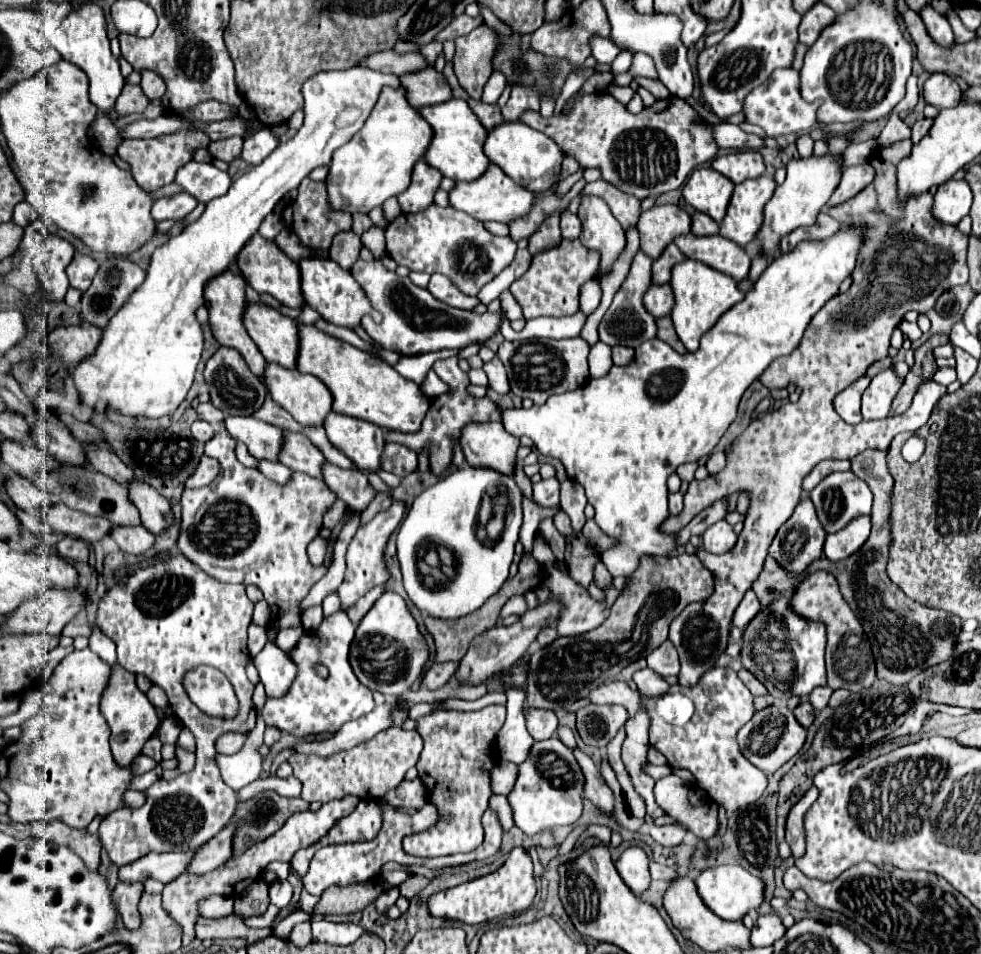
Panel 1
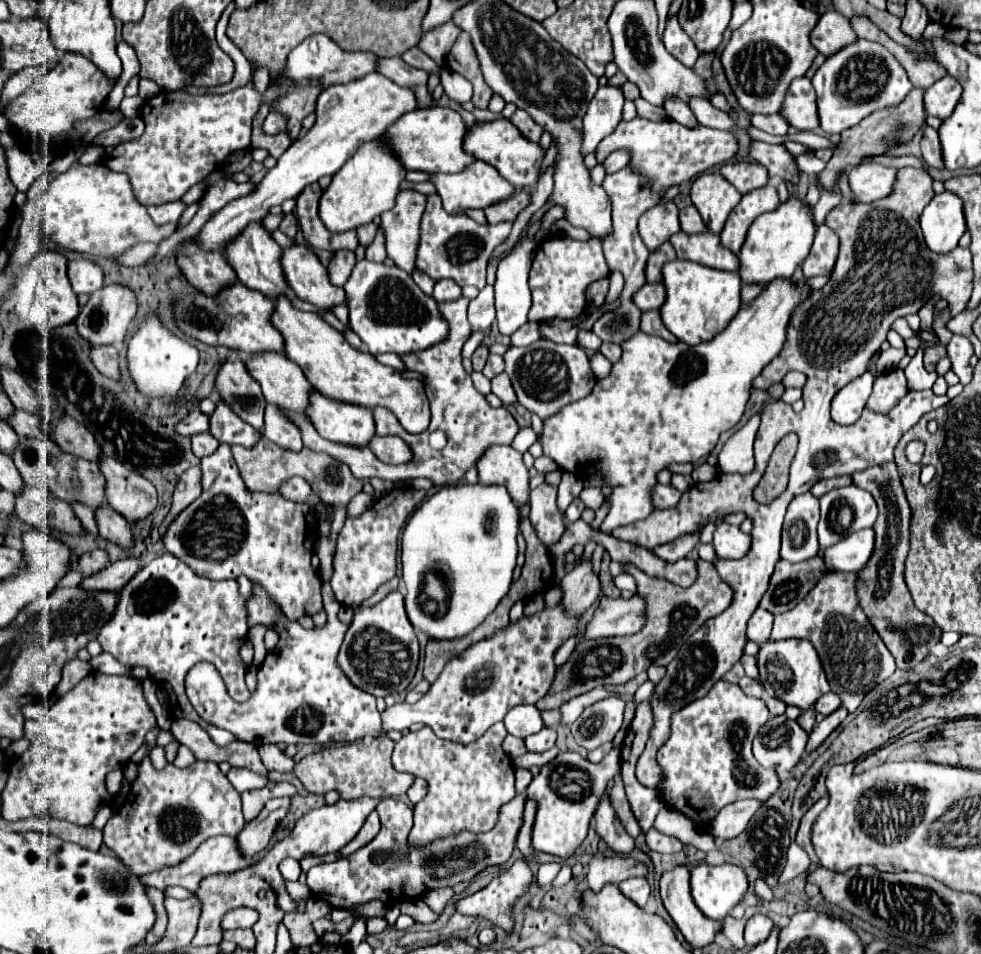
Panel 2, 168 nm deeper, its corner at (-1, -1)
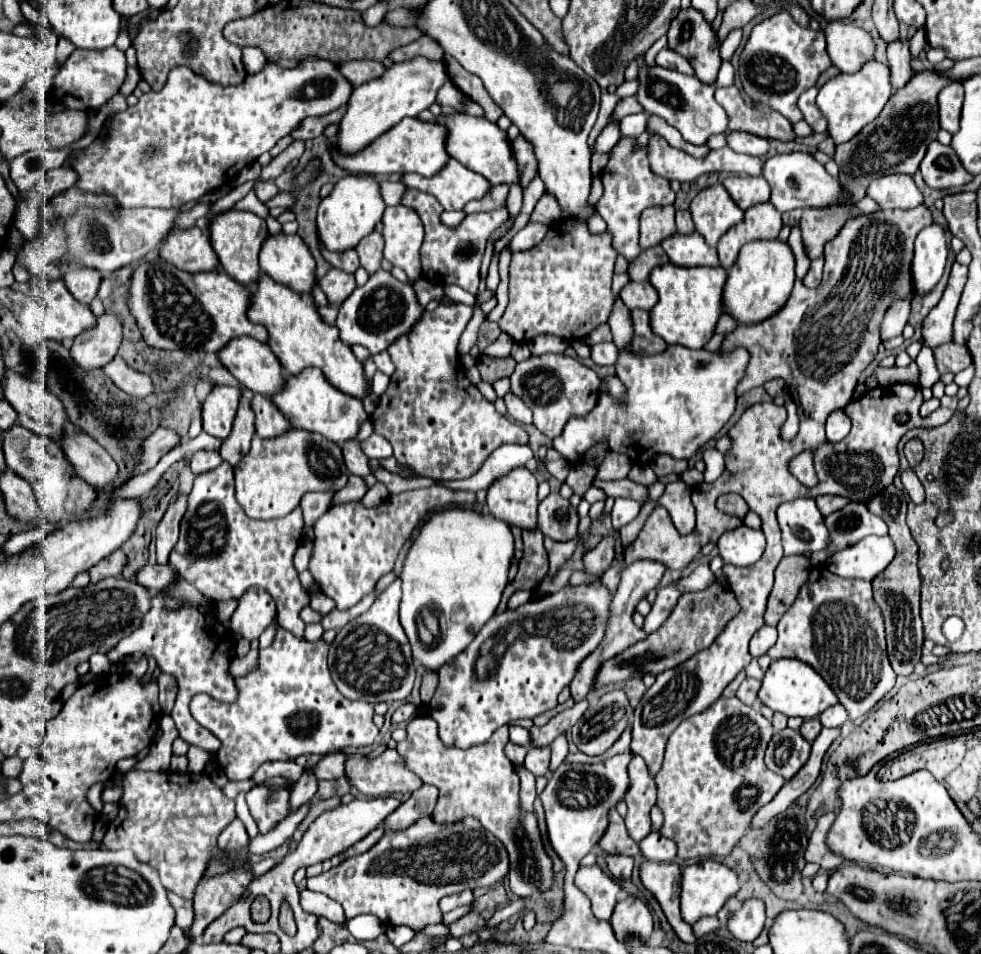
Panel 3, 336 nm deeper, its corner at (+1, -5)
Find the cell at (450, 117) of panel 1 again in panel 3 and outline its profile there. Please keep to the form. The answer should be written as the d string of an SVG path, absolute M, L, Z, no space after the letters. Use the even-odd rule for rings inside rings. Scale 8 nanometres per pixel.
M404 117L396 129L388 129L384 137L378 137L368 145L368 149L356 153L356 157L344 157L342 153L336 153L336 147L330 147L334 163L352 173L352 175L390 175L390 173L418 173L422 177L434 177L446 163L448 163L448 153L446 153L446 129L442 125L424 123L416 117Z

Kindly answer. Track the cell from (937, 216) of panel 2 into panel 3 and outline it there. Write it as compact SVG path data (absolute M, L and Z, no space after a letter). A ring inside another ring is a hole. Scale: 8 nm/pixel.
M936 223L922 229L916 237L912 259L912 291L914 297L928 295L940 281L946 265L946 237L944 229Z

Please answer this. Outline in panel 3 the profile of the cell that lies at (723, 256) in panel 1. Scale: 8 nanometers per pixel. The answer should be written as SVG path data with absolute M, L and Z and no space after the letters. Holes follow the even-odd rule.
M700 233L690 235L672 235L662 241L662 247L666 255L670 257L670 263L676 263L680 267L718 267L718 253L714 247L710 247Z

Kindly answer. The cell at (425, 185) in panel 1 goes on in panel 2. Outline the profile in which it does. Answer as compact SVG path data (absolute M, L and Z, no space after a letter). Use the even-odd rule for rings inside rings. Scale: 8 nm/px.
M402 189L396 197L394 209L380 215L382 227L386 231L386 253L396 263L396 267L412 273L414 249L418 245L418 227L424 213L426 195L414 189Z

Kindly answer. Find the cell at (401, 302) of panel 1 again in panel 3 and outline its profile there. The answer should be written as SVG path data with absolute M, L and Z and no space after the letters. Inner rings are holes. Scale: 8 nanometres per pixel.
M380 271L368 279L364 287L354 289L354 293L340 305L336 327L340 331L340 339L348 345L362 345L372 355L386 351L388 345L400 335L408 333L412 325L420 319L422 307L416 299L416 293L410 285L404 285L394 279L390 273Z

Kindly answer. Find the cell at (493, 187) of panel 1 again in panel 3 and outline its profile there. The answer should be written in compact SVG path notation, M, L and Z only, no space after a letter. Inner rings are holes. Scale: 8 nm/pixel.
M450 159L448 165L436 177L420 177L418 173L404 173L402 183L406 187L434 195L444 211L460 211L468 201L480 199L490 189L490 183L478 173L466 169L456 159Z

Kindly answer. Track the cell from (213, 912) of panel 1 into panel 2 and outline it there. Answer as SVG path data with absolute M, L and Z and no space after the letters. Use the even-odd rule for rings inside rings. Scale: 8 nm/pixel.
M238 907L230 909L222 915L222 929L238 929L238 927L252 927L258 921L258 911L248 909L248 907Z

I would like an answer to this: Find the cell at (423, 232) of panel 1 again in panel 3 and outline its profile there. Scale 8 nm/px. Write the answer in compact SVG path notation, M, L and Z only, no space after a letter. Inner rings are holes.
M406 189L404 191L404 197L402 197L402 205L404 207L412 207L422 225L424 225L424 243L422 243L422 249L420 249L420 255L422 255L422 275L430 281L438 281L438 283L456 283L460 285L462 289L470 291L472 295L478 293L478 283L480 283L480 275L478 275L478 269L480 269L480 261L482 261L482 255L484 255L484 249L486 249L486 239L492 235L494 229L498 229L500 225L506 223L508 219L508 209L496 209L492 213L472 213L472 215L466 215L466 219L450 229L446 225L440 223L440 213L442 213L442 207L438 205L436 197L428 195L428 193L422 193L422 191L416 191L416 189Z

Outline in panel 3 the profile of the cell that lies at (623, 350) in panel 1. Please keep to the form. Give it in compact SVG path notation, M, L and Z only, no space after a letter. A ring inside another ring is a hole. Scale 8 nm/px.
M600 343L600 345L592 345L592 361L596 365L614 365L616 357L618 357L618 349L612 343Z

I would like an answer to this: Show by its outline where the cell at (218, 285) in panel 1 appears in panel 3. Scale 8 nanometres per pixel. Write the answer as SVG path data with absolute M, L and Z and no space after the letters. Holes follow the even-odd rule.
M172 227L168 237L164 237L160 245L160 257L188 273L218 269L218 257L210 245L208 233L198 227L192 229Z

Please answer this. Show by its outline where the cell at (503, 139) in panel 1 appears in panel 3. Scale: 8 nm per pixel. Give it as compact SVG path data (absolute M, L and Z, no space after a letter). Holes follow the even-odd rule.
M452 113L452 115L440 115L436 119L438 125L446 125L448 137L446 137L446 149L448 155L456 161L460 161L464 167L484 175L492 185L498 183L518 183L518 173L516 173L516 159L510 149L510 141L506 133L496 125L490 123L484 117L472 117L466 113Z

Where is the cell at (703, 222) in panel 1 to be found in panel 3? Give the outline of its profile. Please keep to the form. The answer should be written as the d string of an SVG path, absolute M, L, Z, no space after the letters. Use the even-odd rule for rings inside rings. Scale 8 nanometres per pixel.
M676 211L676 225L678 225L678 233L688 235L694 231L694 223L690 217L690 211Z

